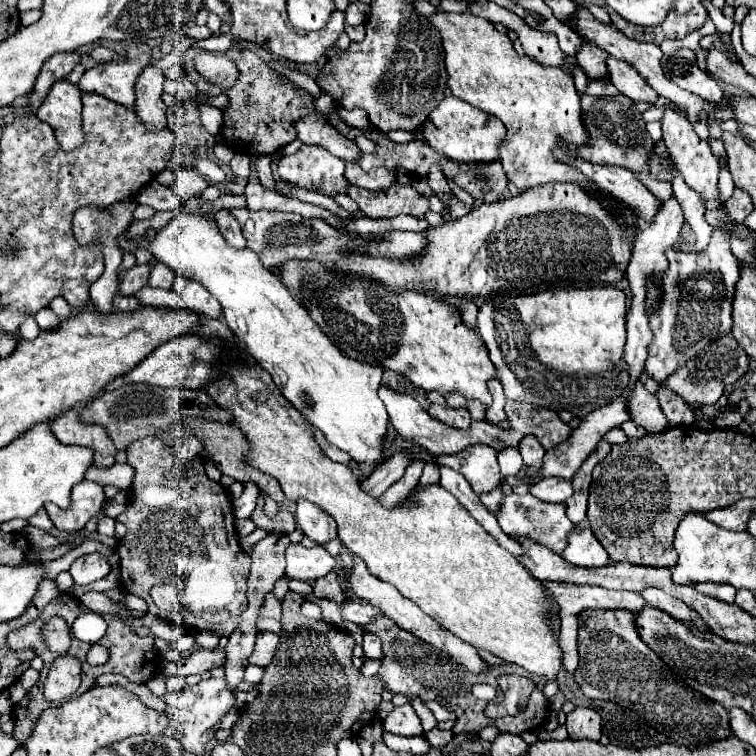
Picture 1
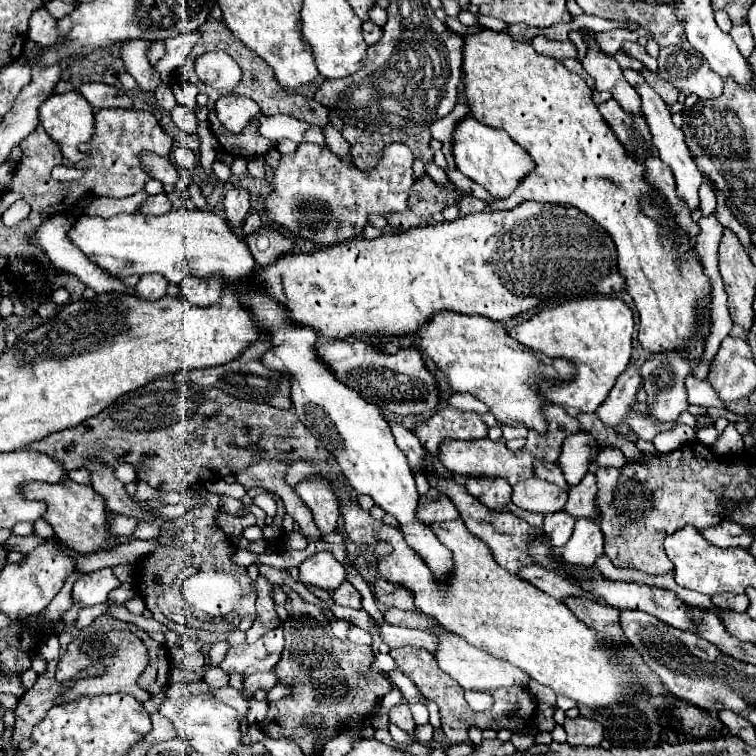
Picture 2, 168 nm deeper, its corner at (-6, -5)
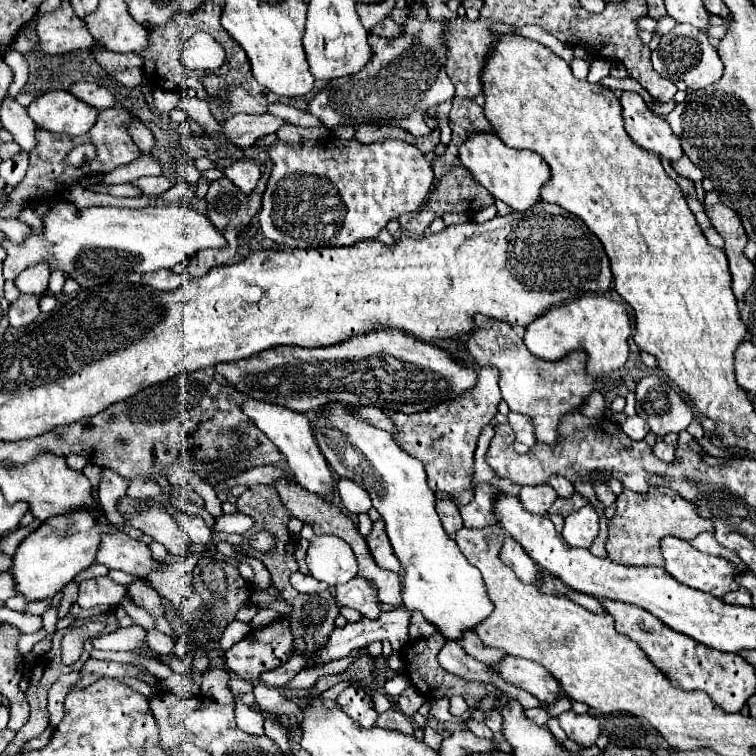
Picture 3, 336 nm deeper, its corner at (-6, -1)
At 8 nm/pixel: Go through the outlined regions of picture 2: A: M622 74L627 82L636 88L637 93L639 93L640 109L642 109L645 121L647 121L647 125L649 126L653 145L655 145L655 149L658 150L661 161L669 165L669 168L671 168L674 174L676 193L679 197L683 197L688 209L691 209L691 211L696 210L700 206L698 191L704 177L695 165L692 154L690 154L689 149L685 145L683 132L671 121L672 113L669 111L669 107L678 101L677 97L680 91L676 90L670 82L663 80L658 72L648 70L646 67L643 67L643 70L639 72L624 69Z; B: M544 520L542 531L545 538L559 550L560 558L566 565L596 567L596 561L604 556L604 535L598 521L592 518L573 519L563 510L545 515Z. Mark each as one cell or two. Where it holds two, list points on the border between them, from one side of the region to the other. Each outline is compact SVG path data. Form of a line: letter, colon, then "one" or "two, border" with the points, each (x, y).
A: two, border (639, 72), (642, 78), (668, 107)
B: two, border (575, 519), (572, 534), (559, 550)

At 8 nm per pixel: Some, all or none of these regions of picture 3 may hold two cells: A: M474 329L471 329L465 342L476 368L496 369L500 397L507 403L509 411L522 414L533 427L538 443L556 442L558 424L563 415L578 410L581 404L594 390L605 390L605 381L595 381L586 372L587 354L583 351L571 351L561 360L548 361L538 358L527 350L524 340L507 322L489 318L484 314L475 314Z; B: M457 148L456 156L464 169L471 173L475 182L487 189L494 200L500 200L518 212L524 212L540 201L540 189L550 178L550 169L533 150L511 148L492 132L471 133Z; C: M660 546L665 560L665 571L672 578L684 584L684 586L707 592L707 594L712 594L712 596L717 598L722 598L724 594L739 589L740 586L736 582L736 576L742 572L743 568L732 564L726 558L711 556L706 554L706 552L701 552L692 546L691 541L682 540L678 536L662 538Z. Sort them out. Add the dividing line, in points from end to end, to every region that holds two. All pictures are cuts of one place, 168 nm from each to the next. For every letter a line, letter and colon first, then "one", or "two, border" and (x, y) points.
A: one
B: one
C: one

